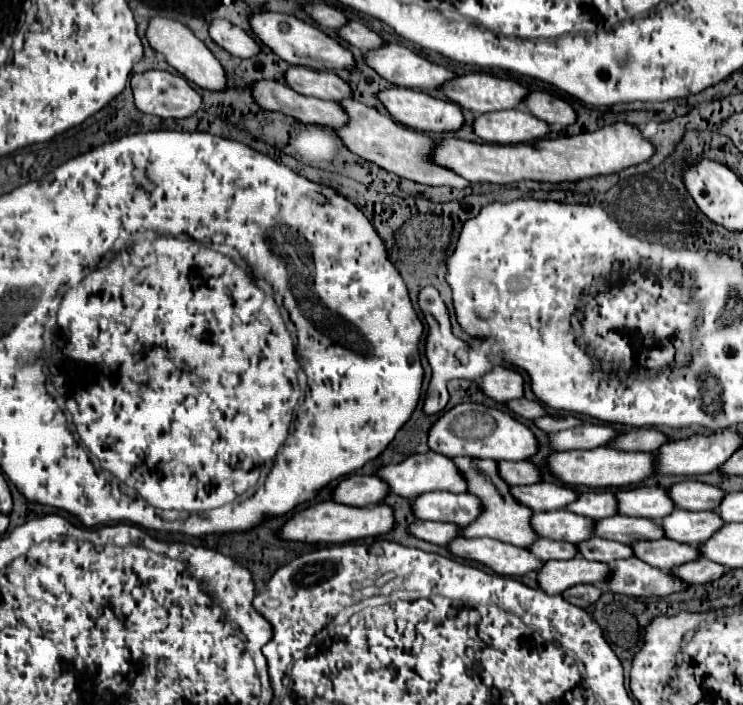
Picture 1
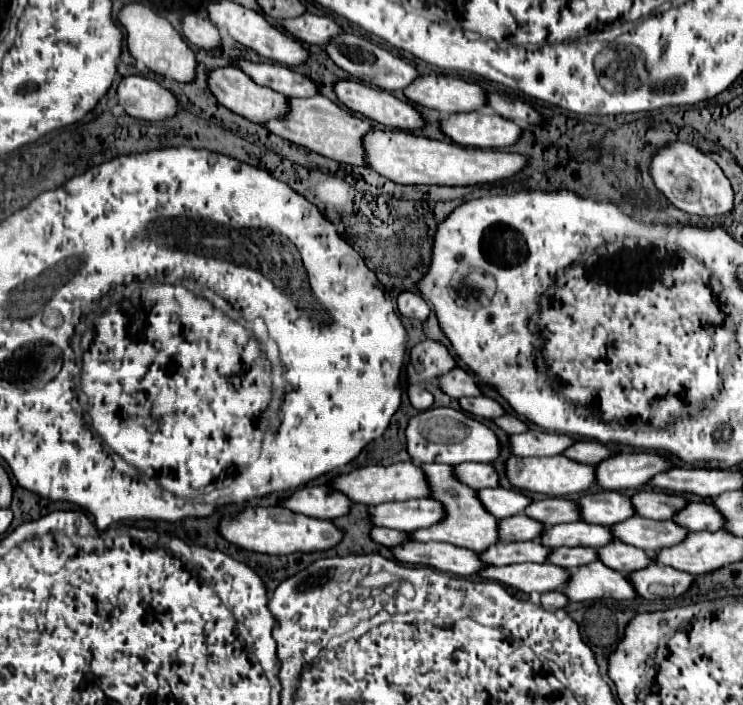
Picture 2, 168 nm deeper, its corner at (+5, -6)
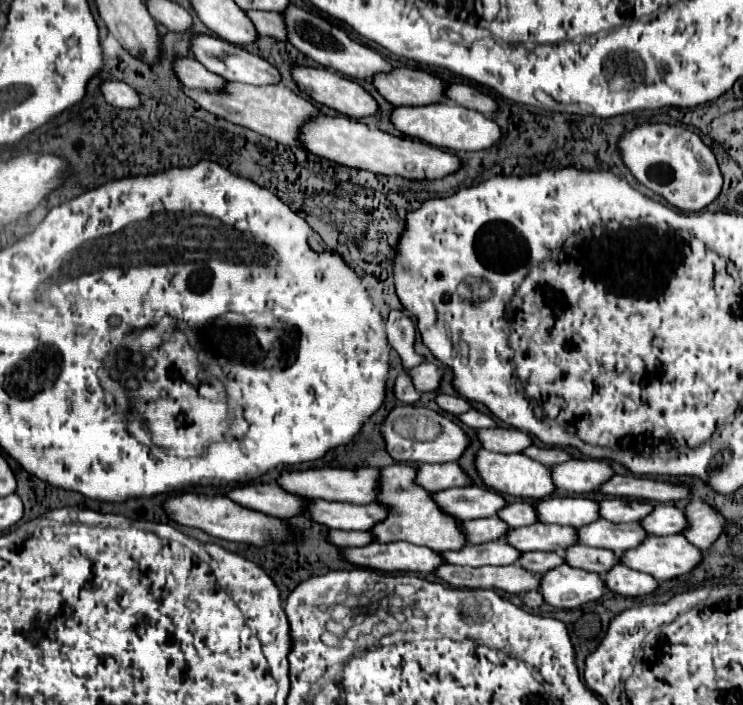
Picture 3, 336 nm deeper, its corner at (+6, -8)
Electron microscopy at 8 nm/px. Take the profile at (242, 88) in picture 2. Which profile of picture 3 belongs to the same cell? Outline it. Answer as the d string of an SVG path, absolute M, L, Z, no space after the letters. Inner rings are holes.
M176 56L174 60L174 74L178 80L188 88L204 88L206 92L220 92L224 88L224 78L216 76L214 72L208 72L198 60L188 56Z

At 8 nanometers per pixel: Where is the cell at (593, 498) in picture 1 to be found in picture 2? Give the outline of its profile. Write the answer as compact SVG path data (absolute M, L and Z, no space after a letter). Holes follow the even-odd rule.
M535 498L531 506L525 510L527 516L537 518L539 522L545 522L549 526L563 524L563 522L577 522L581 520L579 504L571 498Z

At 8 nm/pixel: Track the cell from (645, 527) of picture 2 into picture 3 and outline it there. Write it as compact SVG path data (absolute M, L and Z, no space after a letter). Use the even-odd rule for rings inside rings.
M596 520L594 524L586 524L576 530L578 542L594 548L606 548L614 554L628 550L640 540L644 540L646 532L640 530L640 524L612 524L608 520Z

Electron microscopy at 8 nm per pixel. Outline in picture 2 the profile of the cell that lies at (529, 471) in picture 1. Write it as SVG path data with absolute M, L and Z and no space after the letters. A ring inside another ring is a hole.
M465 462L461 466L455 466L453 472L457 472L457 478L461 478L461 482L465 482L467 486L473 486L475 490L499 486L499 474L491 464Z

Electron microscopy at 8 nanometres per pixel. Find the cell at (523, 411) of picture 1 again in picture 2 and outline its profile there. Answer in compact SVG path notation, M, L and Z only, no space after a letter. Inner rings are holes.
M485 396L483 398L461 398L459 404L465 412L469 412L473 416L479 416L479 418L493 420L493 418L499 418L499 416L505 414L503 406L497 400L485 398Z

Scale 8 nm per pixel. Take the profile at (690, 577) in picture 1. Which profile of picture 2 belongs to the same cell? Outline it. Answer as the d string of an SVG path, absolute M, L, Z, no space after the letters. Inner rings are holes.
M651 564L645 570L637 570L629 574L635 590L641 594L641 598L657 600L657 598L677 598L685 594L695 576L683 570L675 570L671 566L663 564Z

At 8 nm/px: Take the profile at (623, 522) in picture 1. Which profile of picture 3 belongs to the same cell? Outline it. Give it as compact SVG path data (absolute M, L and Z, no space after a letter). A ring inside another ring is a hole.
M530 524L522 528L510 528L504 540L520 552L530 550L548 550L548 552L564 552L568 546L578 544L576 530L564 528L556 524Z

